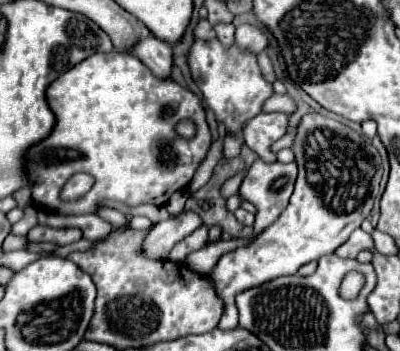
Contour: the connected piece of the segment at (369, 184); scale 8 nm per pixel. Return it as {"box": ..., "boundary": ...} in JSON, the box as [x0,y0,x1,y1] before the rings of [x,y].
{"box":[211,113,383,331],"boundary":[[[319,113],[303,115],[291,149],[295,153],[299,177],[287,209],[267,231],[257,235],[249,247],[223,255],[211,271],[217,293],[225,301],[225,313],[219,321],[219,329],[223,331],[237,327],[237,307],[233,299],[239,291],[281,275],[293,275],[301,265],[333,253],[361,227],[363,219],[367,219],[373,209],[375,195],[379,195],[383,167],[377,149],[341,121]]]}

